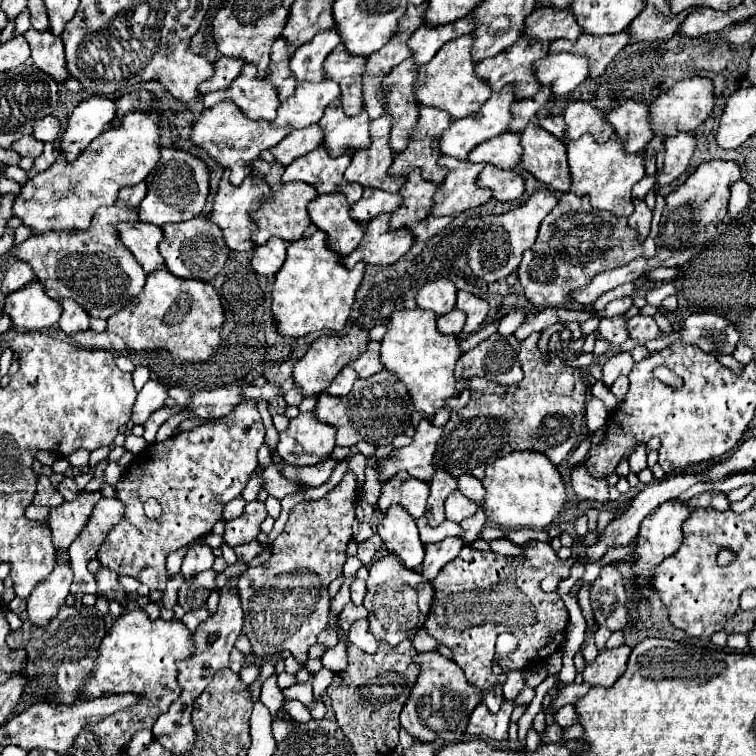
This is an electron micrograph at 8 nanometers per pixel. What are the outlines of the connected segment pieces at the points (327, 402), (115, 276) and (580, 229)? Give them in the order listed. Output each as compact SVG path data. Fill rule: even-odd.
M382 370L378 374L372 374L370 378L356 380L348 396L336 398L324 392L318 398L318 406L314 412L318 420L324 420L326 424L332 424L338 428L338 434L336 434L338 446L356 446L358 442L380 446L380 444L392 444L392 440L398 434L404 434L406 428L410 428L414 404L412 400L408 400L408 390L404 388L404 384L400 384L400 380L392 376L392 372Z
M116 202L108 208L100 208L88 230L70 230L70 232L44 232L34 234L26 242L12 248L12 256L28 262L36 278L44 284L44 290L54 300L72 298L76 300L90 318L108 318L114 312L120 312L124 304L132 304L140 290L144 290L146 272L136 264L136 258L124 244L120 244L118 224L134 222L136 208L124 208Z
M566 192L560 196L556 208L542 220L538 238L530 250L524 252L524 258L518 268L518 278L524 288L524 296L538 308L548 308L556 304L566 304L572 292L584 288L596 272L610 270L632 262L636 256L652 258L656 254L654 238L656 228L664 210L664 196L658 194L654 208L652 230L644 242L638 240L636 230L628 226L628 218L612 216L612 212L600 212L588 204L588 196L576 196Z

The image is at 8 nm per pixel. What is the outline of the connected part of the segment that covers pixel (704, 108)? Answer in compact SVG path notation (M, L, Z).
M694 76L676 82L668 92L660 94L650 108L650 122L656 134L660 136L674 136L678 132L694 132L710 114L714 108L714 84L710 78Z

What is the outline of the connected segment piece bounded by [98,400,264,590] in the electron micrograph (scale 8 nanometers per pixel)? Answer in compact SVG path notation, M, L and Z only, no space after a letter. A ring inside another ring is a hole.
M248 400L236 406L226 418L212 420L144 448L132 460L130 468L126 468L122 480L114 484L118 498L126 504L126 512L106 534L98 550L98 560L118 574L138 578L150 590L164 590L168 580L166 556L212 532L212 526L222 518L224 506L248 484L250 474L258 466L256 452L262 442L262 418L256 402ZM148 498L156 498L162 506L158 520L150 520L144 512Z

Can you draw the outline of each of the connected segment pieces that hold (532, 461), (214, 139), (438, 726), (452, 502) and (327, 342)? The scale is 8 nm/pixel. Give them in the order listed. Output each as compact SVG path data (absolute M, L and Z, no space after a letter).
M516 450L516 452L510 452L508 456L496 458L492 464L486 466L486 476L482 484L488 490L482 502L488 520L508 530L546 528L564 512L568 502L566 486L558 468L542 452Z
M226 100L202 112L192 130L192 142L204 146L218 160L220 166L230 168L230 182L240 184L252 172L252 160L256 160L262 150L274 148L292 130L294 128L272 128L270 120L248 120L248 116L244 116L244 112L236 108L236 104Z
M426 652L426 654L418 654L418 662L420 662L420 676L412 688L412 694L400 714L400 726L416 740L420 742L458 742L462 738L462 734L466 732L466 724L468 724L468 718L472 714L472 710L480 704L480 690L478 688L472 688L462 672L460 666L454 664L454 660L448 660L444 658L442 654L438 652Z
M454 490L446 498L446 518L452 522L462 522L464 518L470 518L476 512L478 504L460 494L460 490Z
M352 326L348 330L348 334L344 336L320 336L318 340L312 342L312 346L308 348L306 356L294 366L294 378L296 378L296 386L302 390L304 396L314 396L324 392L330 382L334 380L334 376L352 360L356 360L356 356L364 354L368 350L368 330L366 328L356 328Z

